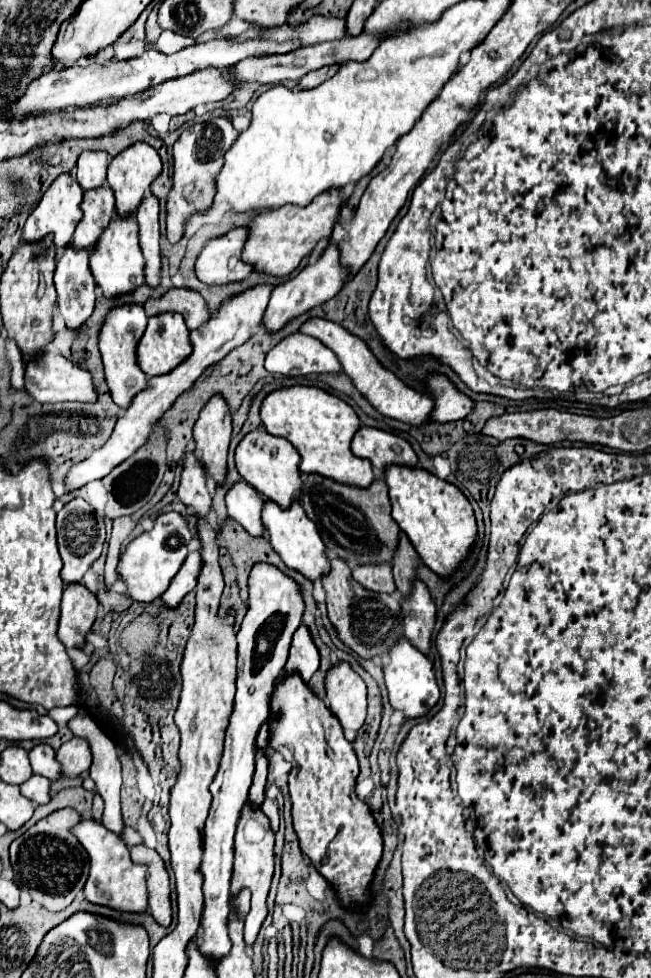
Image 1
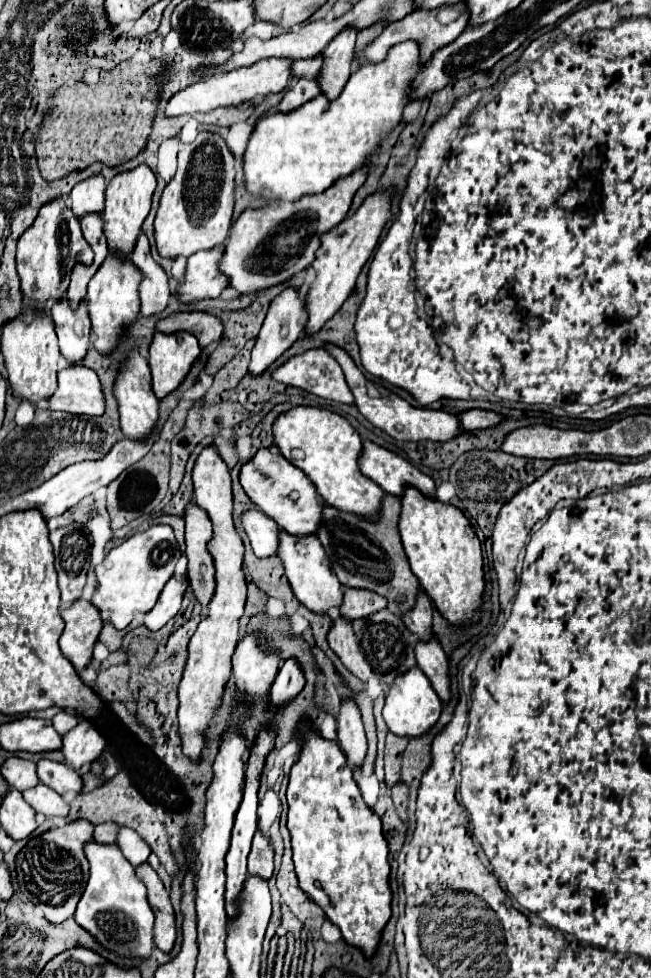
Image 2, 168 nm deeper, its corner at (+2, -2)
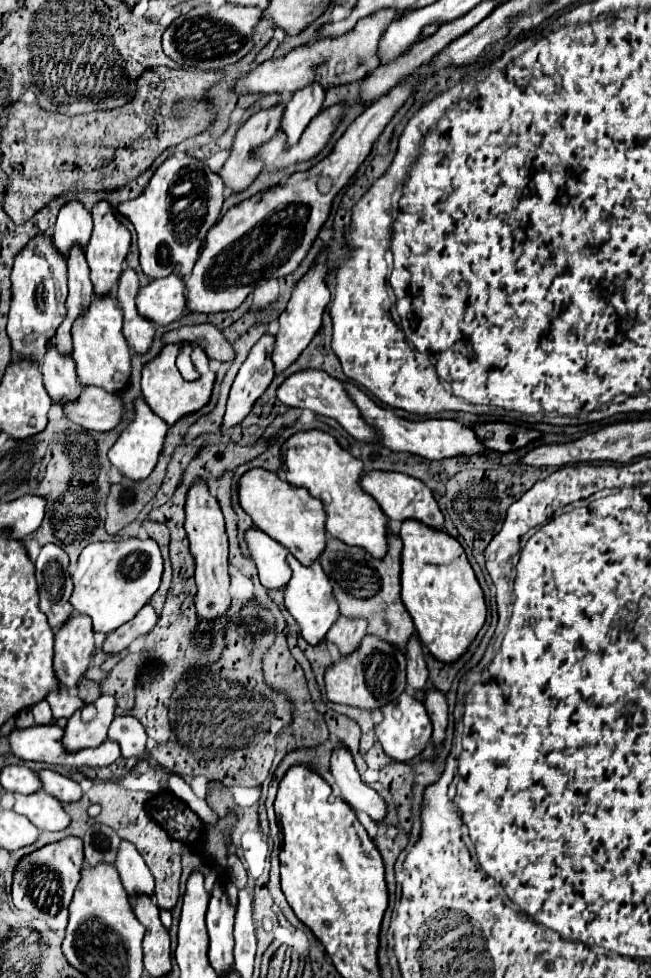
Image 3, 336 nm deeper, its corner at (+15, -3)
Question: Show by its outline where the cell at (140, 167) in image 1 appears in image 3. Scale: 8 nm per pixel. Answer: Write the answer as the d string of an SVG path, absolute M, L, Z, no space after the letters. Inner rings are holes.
M98 202L92 208L92 220L94 220L94 230L90 244L86 248L86 260L90 266L94 294L112 294L116 292L116 282L124 272L124 258L130 252L130 232L126 230L126 226L120 224L120 218L116 216L116 212L110 208L108 202Z

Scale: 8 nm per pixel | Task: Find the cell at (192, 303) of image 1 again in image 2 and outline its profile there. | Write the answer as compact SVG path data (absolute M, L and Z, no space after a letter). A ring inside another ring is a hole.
M179 311L171 313L163 319L157 321L155 325L157 331L161 333L175 333L175 331L189 331L197 337L201 347L209 347L217 343L223 335L223 325L221 319L205 313L205 311Z

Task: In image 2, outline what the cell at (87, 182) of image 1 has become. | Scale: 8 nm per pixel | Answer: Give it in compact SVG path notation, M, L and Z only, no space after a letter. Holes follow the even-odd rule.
M95 173L89 179L77 183L69 193L73 213L77 217L83 217L85 213L91 211L103 211L103 203L105 203L103 193L105 193L105 177L101 173Z

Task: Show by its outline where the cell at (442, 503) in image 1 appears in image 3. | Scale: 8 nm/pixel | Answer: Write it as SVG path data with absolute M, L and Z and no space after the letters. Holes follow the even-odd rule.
M404 522L400 526L402 550L402 602L414 622L418 640L428 648L428 652L442 664L454 664L472 644L476 634L486 622L486 602L484 592L474 576L474 570L460 546L460 542L446 532L432 530L420 522Z

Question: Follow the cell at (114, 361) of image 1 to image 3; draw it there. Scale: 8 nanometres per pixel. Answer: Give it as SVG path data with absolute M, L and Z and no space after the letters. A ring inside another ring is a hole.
M138 398L136 400L136 410L134 410L134 420L130 422L130 426L120 434L120 438L116 440L116 444L110 448L108 458L112 462L112 466L118 468L120 476L132 480L132 482L140 482L144 478L148 478L148 474L154 470L160 450L164 446L164 438L166 438L168 426L162 418L158 418L156 414L152 414L150 406Z

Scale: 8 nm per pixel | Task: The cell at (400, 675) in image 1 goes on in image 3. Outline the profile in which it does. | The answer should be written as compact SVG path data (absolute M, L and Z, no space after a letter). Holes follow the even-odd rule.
M406 692L392 704L382 706L382 722L376 724L376 738L382 744L384 752L396 760L396 762L408 762L414 756L418 756L426 744L430 742L432 736L432 722L426 714L426 708L422 702L414 700L412 696L408 696Z

